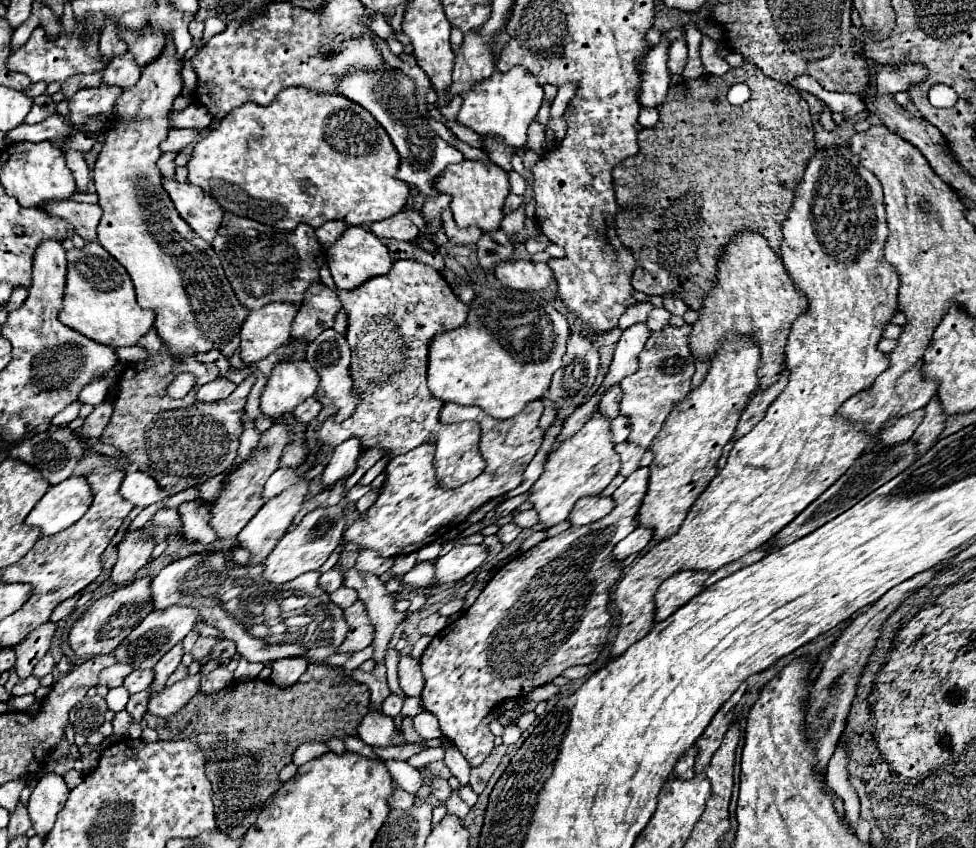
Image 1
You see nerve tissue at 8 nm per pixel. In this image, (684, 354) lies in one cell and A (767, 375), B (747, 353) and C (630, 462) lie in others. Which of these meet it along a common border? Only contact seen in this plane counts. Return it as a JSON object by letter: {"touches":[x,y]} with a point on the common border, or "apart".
{"A":{"touches":[689,343]},"B":{"touches":[666,416]},"C":{"touches":[637,443]}}

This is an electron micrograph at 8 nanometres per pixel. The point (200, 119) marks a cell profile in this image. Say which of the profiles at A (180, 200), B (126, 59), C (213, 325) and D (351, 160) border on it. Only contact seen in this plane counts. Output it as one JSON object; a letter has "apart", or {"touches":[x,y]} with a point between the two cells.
{"A":"apart","B":"apart","C":{"touches":[168,118]},"D":{"touches":[210,127]}}

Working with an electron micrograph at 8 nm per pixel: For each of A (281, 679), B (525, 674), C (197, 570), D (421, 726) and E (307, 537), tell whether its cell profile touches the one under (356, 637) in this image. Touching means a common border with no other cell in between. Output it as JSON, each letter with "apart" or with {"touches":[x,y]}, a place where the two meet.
{"A":"apart","B":"apart","C":{"touches":[346,629]},"D":"apart","E":"apart"}

